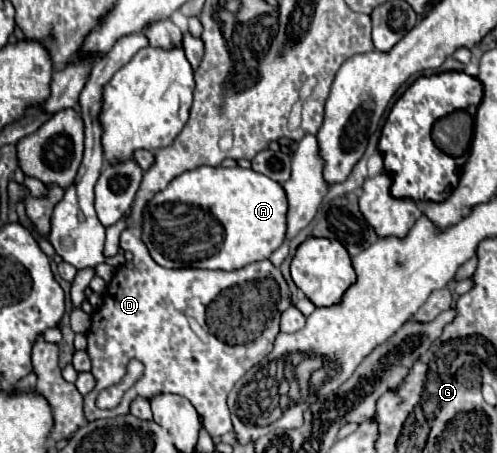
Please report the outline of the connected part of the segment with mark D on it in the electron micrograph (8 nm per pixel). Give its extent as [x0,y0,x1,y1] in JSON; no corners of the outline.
[84,229,290,437]

